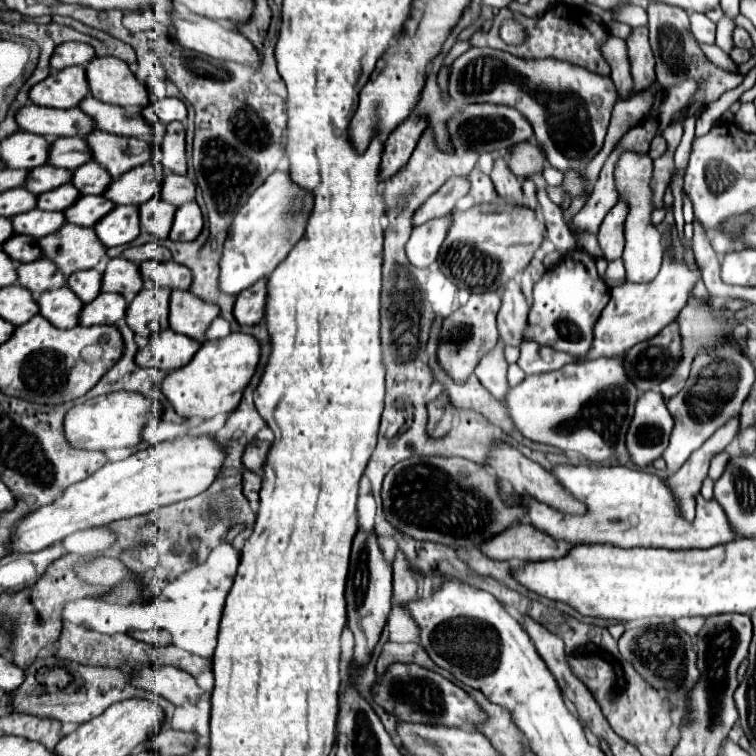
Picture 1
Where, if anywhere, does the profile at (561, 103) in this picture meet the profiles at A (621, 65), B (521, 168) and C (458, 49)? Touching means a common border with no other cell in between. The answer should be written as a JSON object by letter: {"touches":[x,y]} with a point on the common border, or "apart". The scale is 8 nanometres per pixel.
{"A":{"touches":[615,86]},"B":{"touches":[541,150]},"C":{"touches":[461,54]}}

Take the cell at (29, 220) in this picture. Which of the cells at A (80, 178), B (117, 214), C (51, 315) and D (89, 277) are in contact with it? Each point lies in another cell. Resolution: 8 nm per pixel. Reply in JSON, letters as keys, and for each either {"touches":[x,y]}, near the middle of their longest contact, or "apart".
{"A":"apart","B":"apart","C":"apart","D":"apart"}

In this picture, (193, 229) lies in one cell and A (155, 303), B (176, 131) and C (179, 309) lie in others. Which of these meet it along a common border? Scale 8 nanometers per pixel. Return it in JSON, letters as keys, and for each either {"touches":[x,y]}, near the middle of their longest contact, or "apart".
{"A":"apart","B":"apart","C":"apart"}

